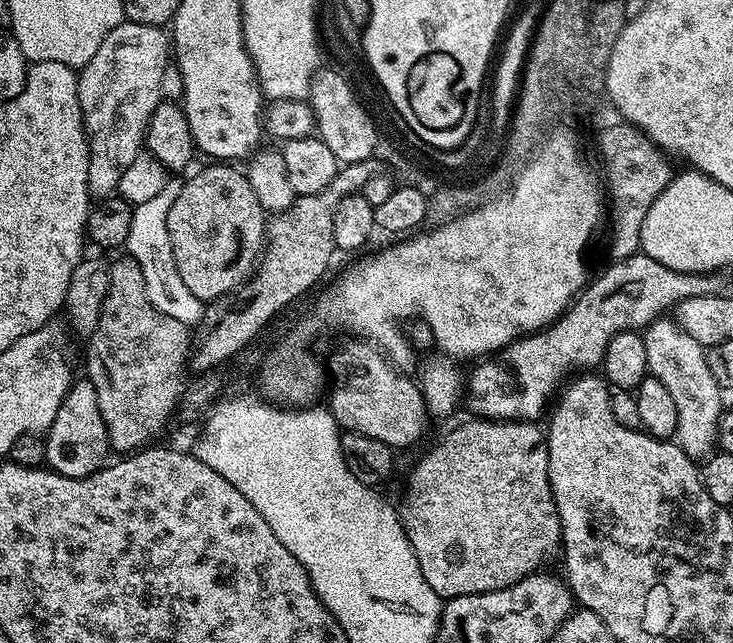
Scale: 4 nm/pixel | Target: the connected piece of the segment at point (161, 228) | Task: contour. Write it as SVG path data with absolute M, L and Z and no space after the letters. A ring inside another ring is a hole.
M170 178L154 198L135 205L132 208L132 222L129 238L126 243L127 255L138 262L144 279L144 289L148 300L162 314L170 314L178 322L189 326L201 323L205 315L205 305L194 294L190 294L186 282L178 275L178 266L174 266L174 254L170 250L170 230L166 230L166 214L170 214L170 206L174 206L174 198L182 191L184 180Z

